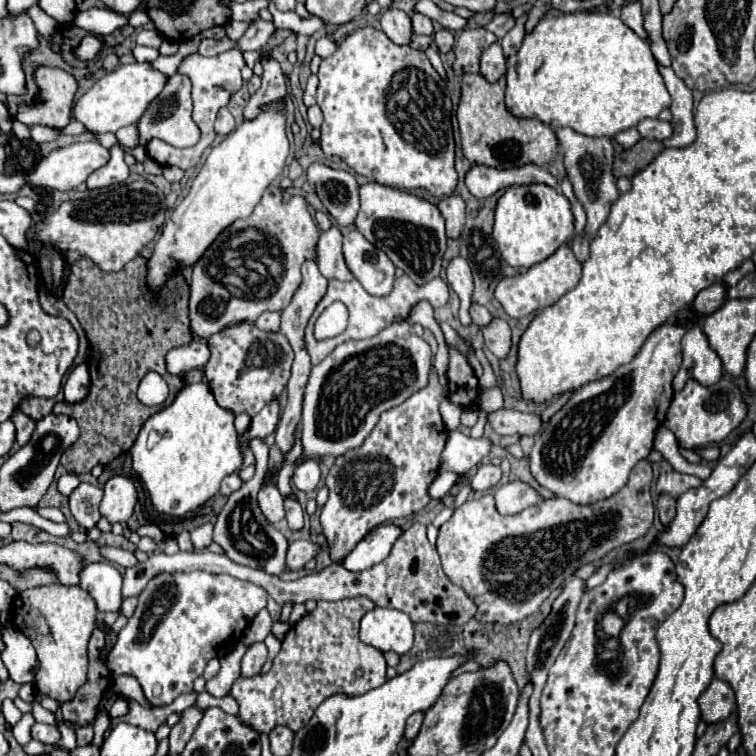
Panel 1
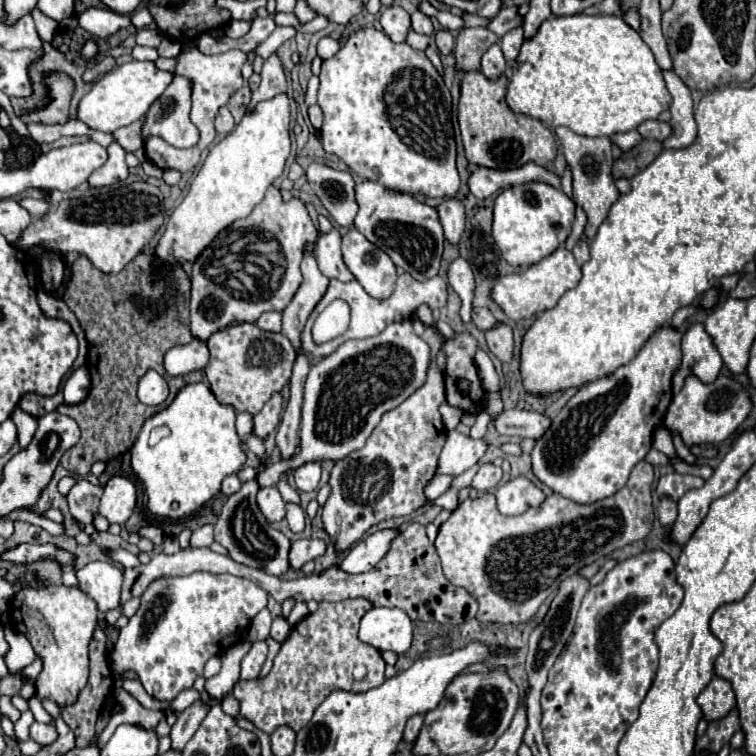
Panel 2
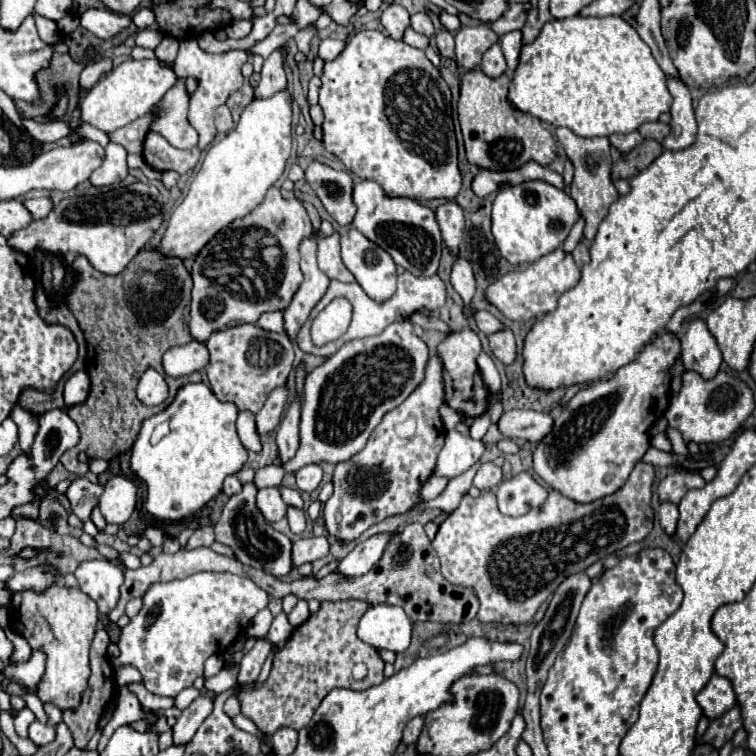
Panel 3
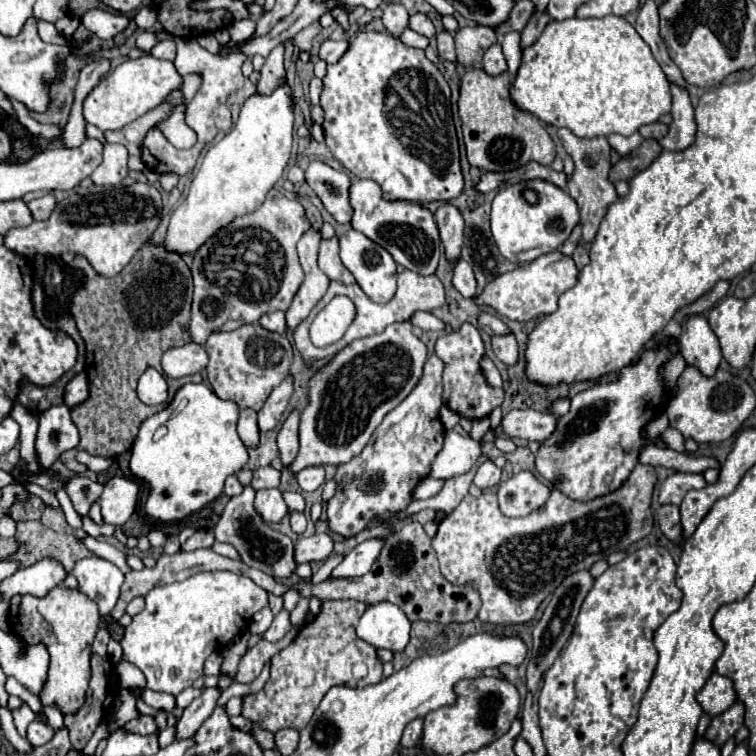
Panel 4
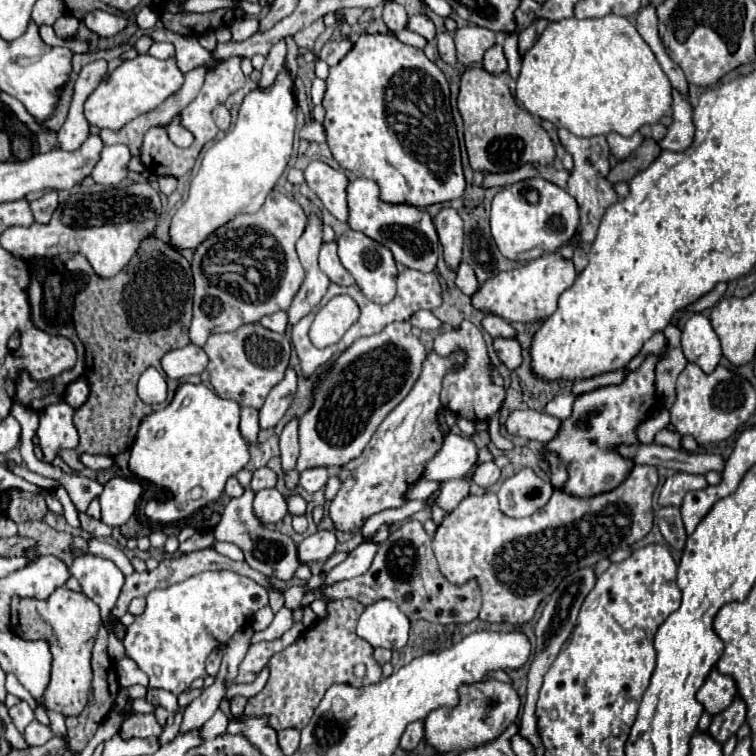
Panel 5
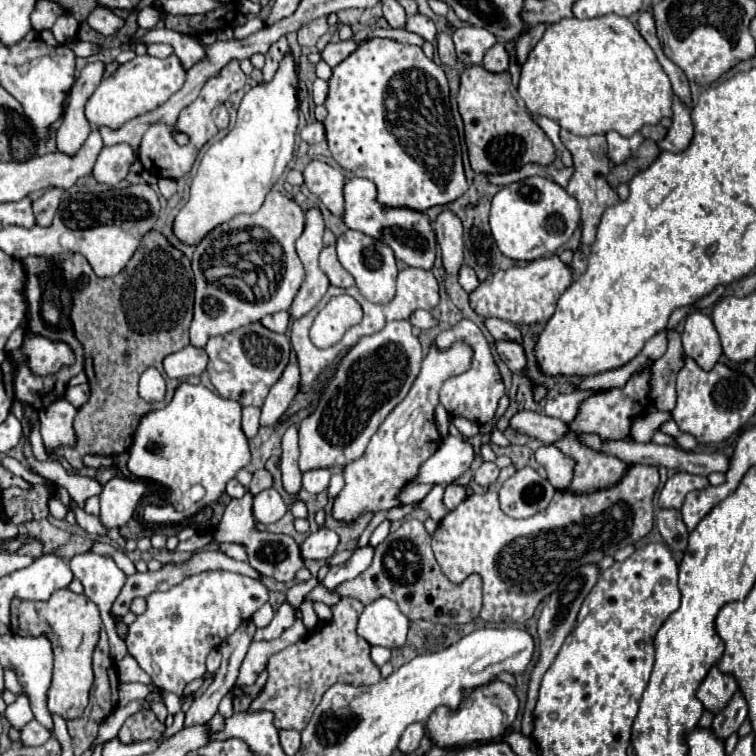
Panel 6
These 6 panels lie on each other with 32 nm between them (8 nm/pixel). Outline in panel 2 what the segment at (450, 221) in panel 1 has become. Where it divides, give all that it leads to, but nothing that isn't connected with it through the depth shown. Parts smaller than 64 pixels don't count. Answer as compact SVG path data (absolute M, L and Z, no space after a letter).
M446 198L440 206L438 206L438 214L442 220L442 228L444 228L444 236L448 242L458 242L464 230L464 204L458 198Z

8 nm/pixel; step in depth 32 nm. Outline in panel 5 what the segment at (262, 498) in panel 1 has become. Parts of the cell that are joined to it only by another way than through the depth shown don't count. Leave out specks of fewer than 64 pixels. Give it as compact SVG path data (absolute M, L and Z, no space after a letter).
M270 488L256 492L254 512L264 524L270 524L270 522L280 522L286 516L288 508L284 496L276 488Z

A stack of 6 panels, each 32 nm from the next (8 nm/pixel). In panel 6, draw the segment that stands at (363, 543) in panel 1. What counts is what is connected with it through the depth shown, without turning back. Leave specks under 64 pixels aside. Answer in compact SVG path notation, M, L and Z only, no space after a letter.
M370 544L362 546L362 548L356 548L352 552L352 556L344 562L344 564L338 564L338 566L332 566L326 574L326 578L322 580L322 584L328 588L328 590L334 590L340 582L346 582L346 580L352 580L356 576L360 576L372 562L372 556L374 556L374 548Z

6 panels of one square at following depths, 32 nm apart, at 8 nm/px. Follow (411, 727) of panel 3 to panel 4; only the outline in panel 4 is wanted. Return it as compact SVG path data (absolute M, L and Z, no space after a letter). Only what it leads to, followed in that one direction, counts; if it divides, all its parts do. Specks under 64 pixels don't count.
M416 718L412 720L406 728L404 728L404 734L402 734L402 746L410 748L410 746L416 746L420 736L422 736L422 718Z

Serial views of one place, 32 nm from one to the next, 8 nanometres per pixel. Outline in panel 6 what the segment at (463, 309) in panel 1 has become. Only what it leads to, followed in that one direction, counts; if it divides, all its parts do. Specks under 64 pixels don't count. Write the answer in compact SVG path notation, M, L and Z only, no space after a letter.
M464 264L464 266L460 268L460 272L458 272L458 284L460 284L468 294L470 294L472 290L476 290L476 286L478 286L480 282L478 282L478 278L476 278L474 270L472 270L470 266L466 266L466 264Z

